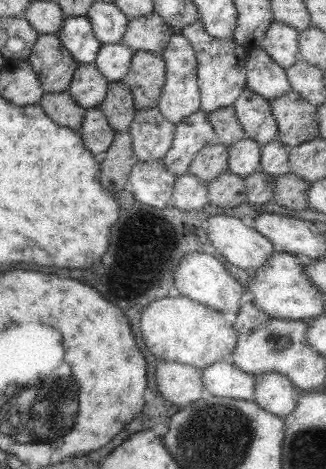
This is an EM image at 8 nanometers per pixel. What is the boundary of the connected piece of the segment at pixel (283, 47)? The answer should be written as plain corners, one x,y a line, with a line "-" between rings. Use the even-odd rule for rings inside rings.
272,21
263,35
260,49
281,68
289,68
300,60
298,32
286,24

